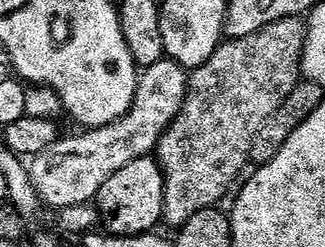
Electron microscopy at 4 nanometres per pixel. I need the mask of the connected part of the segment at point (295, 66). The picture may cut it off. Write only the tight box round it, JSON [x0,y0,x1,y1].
[155,18,305,228]

